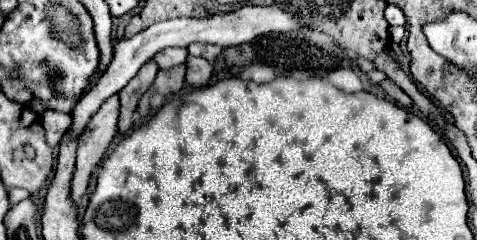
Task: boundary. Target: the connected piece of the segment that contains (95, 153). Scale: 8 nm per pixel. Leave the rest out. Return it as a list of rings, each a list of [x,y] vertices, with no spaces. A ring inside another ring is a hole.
[[[118,94],[110,96],[100,110],[88,122],[84,134],[78,140],[76,152],[76,170],[72,176],[72,200],[80,200],[88,188],[90,176],[100,164],[104,152],[108,150],[118,122]]]

